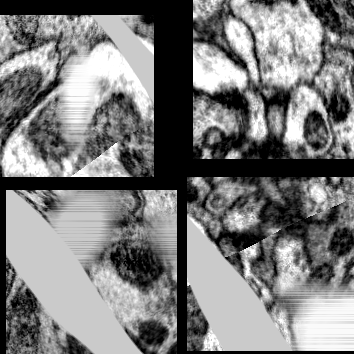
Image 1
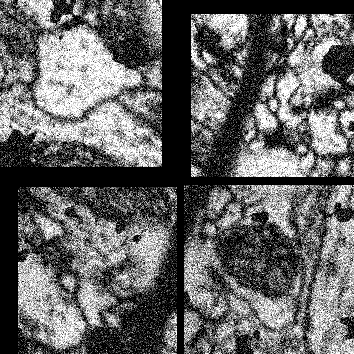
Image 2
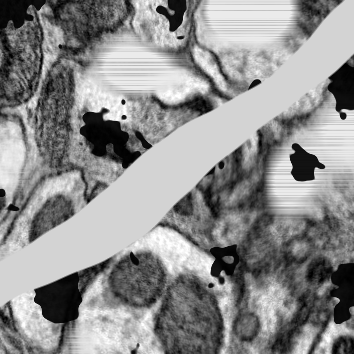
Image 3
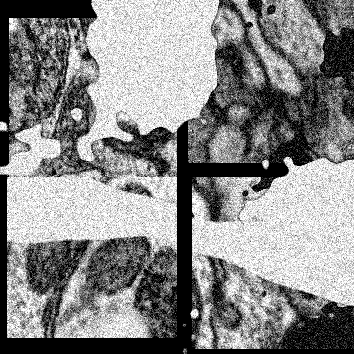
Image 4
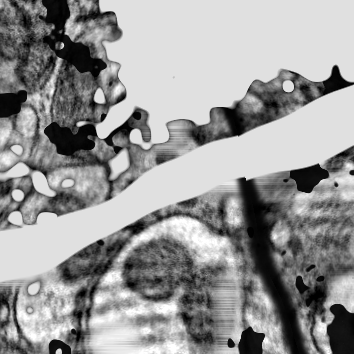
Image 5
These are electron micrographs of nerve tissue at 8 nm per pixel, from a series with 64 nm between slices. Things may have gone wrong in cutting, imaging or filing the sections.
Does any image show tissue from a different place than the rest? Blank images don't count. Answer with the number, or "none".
2

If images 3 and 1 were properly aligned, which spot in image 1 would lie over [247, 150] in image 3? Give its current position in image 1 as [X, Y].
[253, 120]

